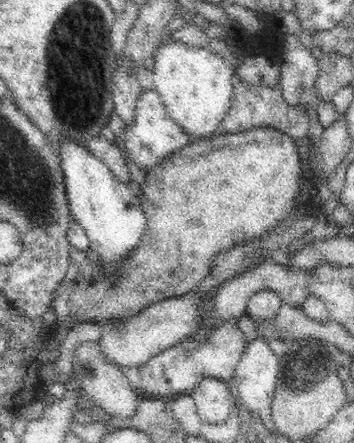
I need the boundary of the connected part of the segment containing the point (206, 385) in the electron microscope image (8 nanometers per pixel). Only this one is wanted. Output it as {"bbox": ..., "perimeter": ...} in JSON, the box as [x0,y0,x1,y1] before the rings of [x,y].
{"bbox":[189,376,233,425],"perimeter":[[[207,376],[189,392],[203,424],[221,425],[233,410],[233,400],[226,381]]]}

